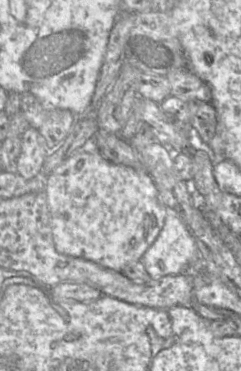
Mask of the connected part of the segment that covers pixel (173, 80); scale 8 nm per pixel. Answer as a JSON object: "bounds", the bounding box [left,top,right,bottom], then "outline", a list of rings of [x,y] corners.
{"bounds":[166,69,212,102],"outline":[[[177,69],[166,75],[171,87],[171,96],[184,101],[210,102],[212,91],[210,86],[190,70]]]}

